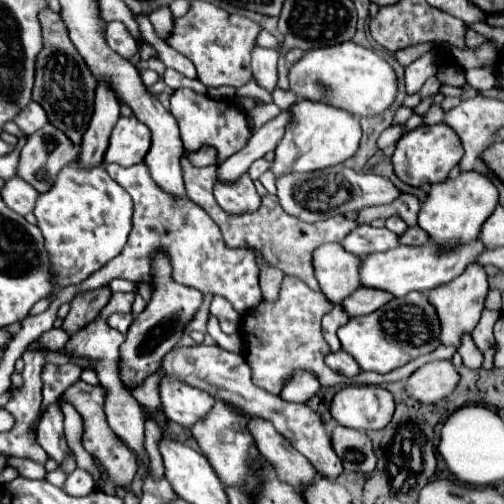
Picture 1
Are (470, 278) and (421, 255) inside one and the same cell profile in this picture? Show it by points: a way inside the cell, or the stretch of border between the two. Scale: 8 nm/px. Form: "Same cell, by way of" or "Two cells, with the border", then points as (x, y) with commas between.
Two cells, with the border (427, 293), (436, 288), (436, 286), (451, 282), (454, 278), (460, 276), (472, 262), (477, 261)

